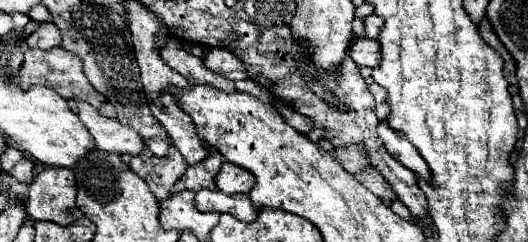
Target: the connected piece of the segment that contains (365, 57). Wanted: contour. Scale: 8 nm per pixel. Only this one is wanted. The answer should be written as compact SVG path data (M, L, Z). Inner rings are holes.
M357 39L351 47L351 59L361 67L375 67L381 61L381 49L377 47L377 41L371 39Z

